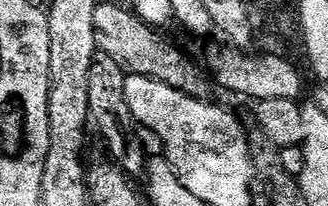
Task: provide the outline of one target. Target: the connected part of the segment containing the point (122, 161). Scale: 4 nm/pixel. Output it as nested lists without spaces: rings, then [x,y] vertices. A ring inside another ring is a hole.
[[[97,53],[92,56],[92,68],[88,71],[88,108],[90,122],[98,125],[106,146],[110,149],[109,157],[127,176],[145,175],[148,155],[142,151],[140,144],[134,140],[135,123],[130,116],[124,84],[128,75],[122,71],[116,60]]]

